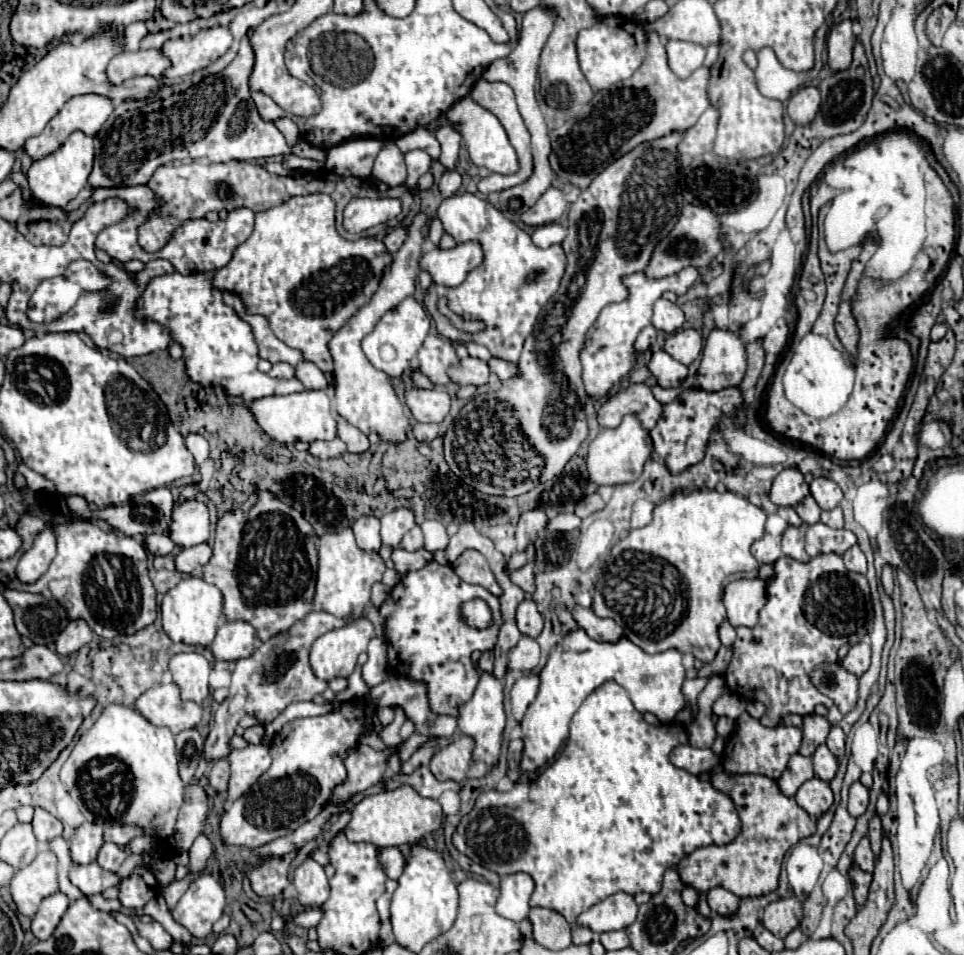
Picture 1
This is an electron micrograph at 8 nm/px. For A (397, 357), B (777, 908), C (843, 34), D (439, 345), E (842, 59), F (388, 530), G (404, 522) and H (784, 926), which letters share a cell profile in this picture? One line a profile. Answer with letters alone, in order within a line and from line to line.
A
B H
C E
D
F G

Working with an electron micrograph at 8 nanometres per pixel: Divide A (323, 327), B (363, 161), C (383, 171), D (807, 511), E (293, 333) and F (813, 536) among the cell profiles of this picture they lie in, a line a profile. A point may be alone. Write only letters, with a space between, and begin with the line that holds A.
A E
B
C
D
F

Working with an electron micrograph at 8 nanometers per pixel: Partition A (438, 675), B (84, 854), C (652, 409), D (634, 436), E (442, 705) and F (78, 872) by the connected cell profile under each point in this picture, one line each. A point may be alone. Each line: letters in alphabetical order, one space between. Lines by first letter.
A E
B
C
D
F

